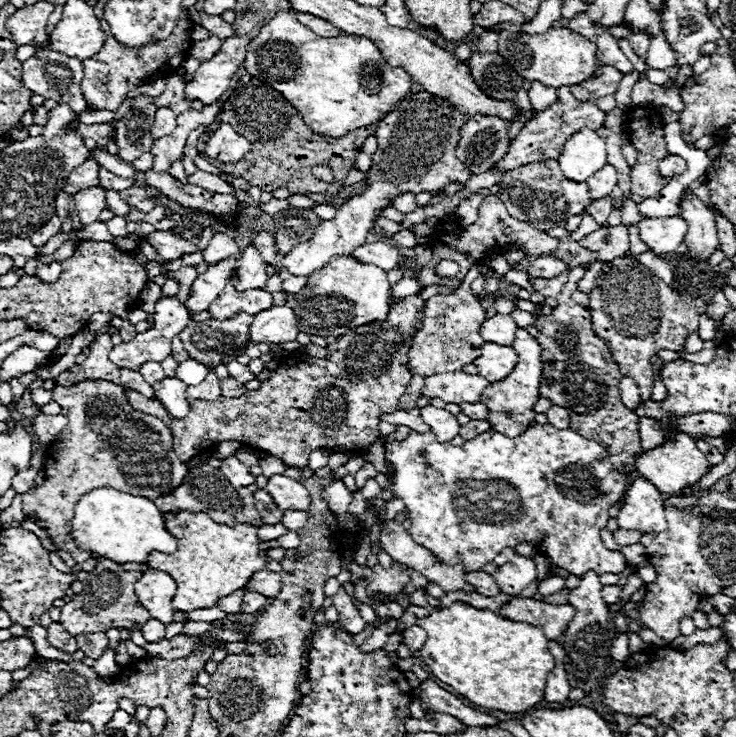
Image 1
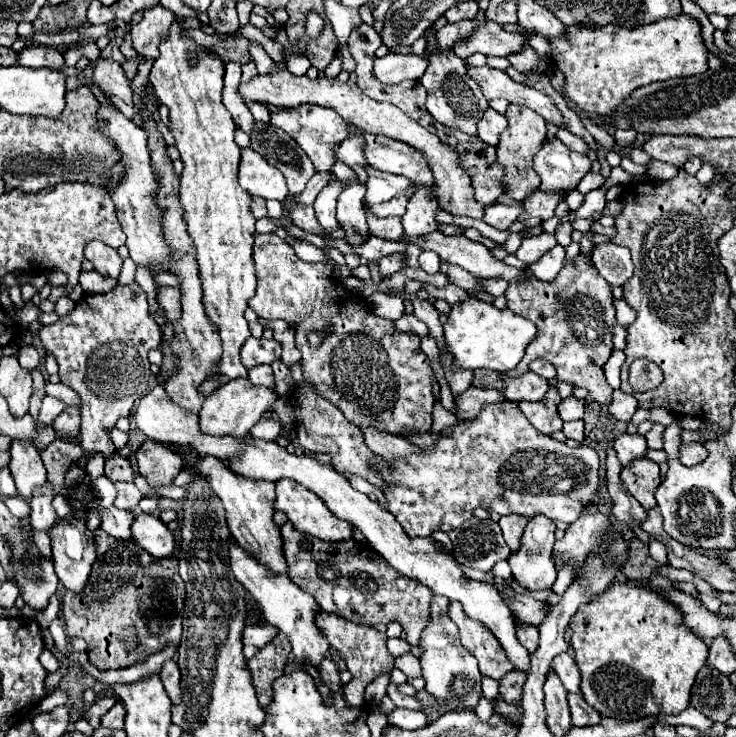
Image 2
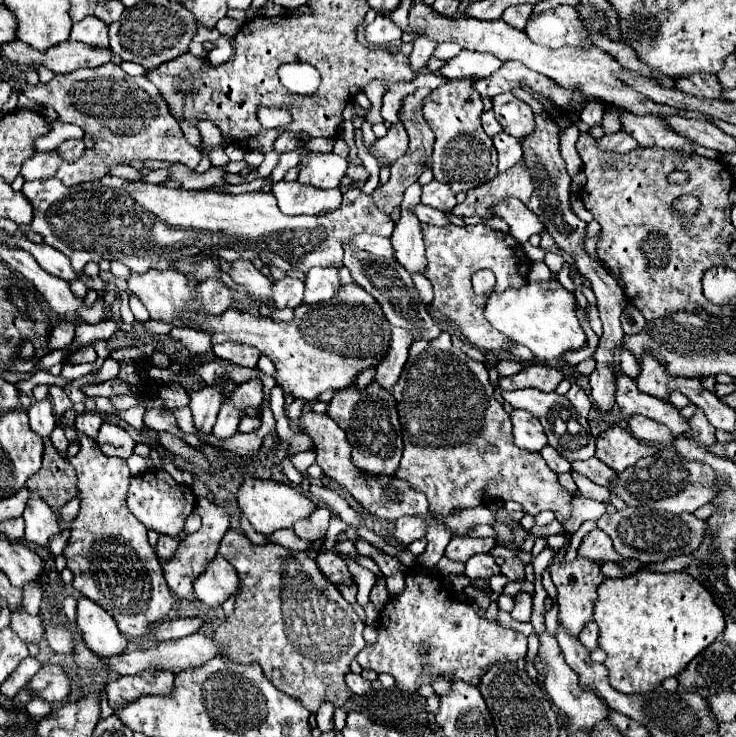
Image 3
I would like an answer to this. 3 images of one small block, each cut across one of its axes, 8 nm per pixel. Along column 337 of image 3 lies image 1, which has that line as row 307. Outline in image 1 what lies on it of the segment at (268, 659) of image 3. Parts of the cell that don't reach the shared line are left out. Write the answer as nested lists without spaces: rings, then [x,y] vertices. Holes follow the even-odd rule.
[[[618,256],[606,262],[588,298],[592,330],[596,330],[596,334],[608,344],[620,372],[636,380],[642,400],[648,402],[654,388],[650,356],[658,350],[680,352],[686,336],[696,332],[698,318],[706,312],[706,302],[700,298],[682,296],[668,288],[668,284],[664,284],[658,276],[652,276],[652,272],[648,272],[648,268],[632,256]]]

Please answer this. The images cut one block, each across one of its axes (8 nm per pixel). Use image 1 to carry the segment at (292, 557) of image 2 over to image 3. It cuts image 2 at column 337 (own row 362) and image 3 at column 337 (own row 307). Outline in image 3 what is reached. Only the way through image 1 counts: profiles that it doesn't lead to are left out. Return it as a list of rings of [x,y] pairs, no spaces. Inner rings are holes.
[[[322,552],[322,554],[318,554],[316,564],[322,570],[322,574],[330,582],[334,582],[334,584],[336,582],[350,582],[350,578],[352,578],[350,572],[348,572],[346,562],[340,556],[336,556],[336,552]]]

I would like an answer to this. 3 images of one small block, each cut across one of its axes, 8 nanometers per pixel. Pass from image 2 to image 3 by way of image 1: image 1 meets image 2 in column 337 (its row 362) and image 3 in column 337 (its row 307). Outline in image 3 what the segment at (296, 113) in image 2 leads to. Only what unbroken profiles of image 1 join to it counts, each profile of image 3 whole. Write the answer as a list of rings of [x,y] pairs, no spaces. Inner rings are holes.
[[[310,150],[302,152],[300,164],[298,182],[314,188],[336,188],[348,168],[348,162],[332,152],[312,154]]]

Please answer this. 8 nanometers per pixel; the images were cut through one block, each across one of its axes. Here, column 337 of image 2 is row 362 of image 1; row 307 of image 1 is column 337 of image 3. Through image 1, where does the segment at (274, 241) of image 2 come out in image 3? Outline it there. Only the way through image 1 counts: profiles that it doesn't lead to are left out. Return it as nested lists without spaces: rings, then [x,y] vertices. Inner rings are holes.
[[[370,382],[364,390],[356,390],[354,386],[344,388],[340,392],[334,394],[330,406],[328,406],[328,416],[346,432],[348,442],[352,444],[352,464],[362,470],[368,472],[370,476],[394,476],[402,458],[402,434],[400,434],[400,422],[398,422],[398,414],[396,414],[396,402],[392,398],[390,392],[384,392],[376,382]]]

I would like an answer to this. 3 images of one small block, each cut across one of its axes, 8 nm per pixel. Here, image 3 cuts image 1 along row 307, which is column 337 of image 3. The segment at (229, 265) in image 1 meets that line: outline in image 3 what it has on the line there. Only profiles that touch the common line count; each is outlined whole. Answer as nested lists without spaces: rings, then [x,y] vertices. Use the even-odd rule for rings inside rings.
[[[282,180],[272,186],[272,194],[278,200],[278,208],[288,216],[332,212],[338,210],[342,202],[340,188],[318,190],[318,188],[308,188],[304,184],[282,182]]]

